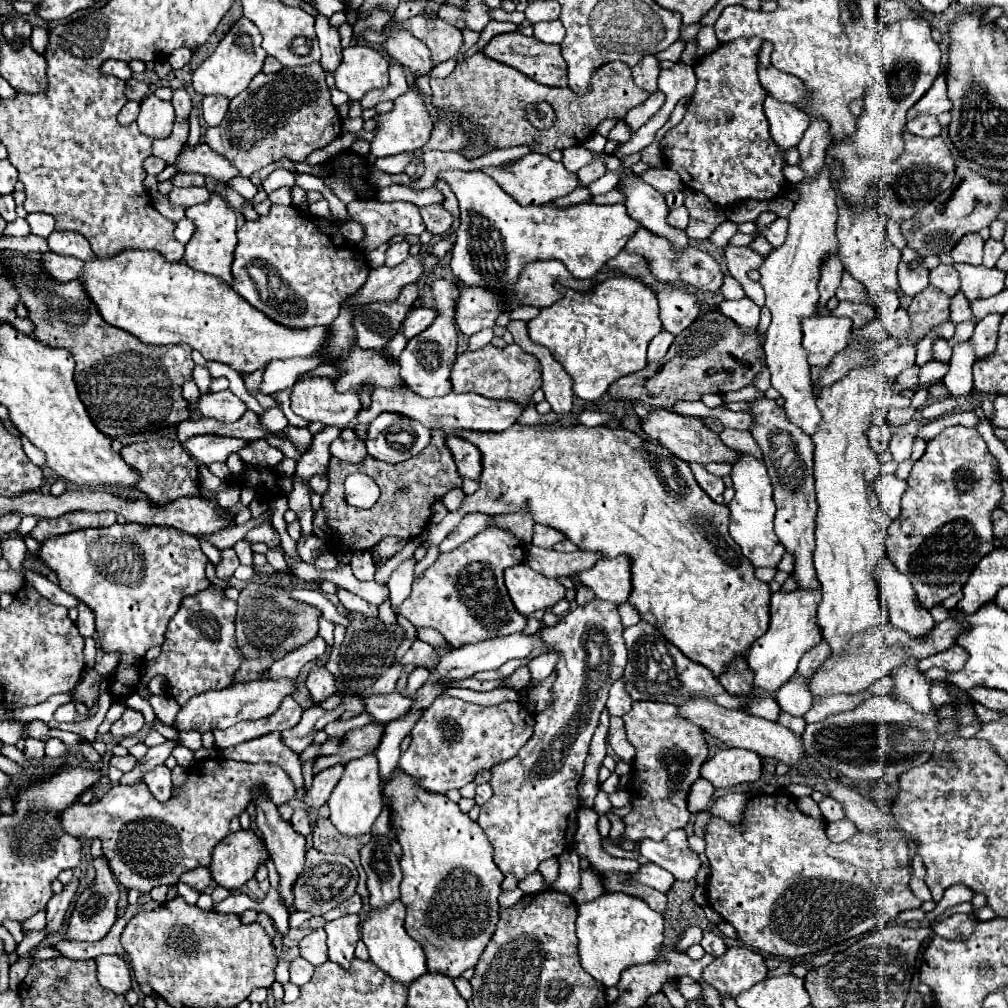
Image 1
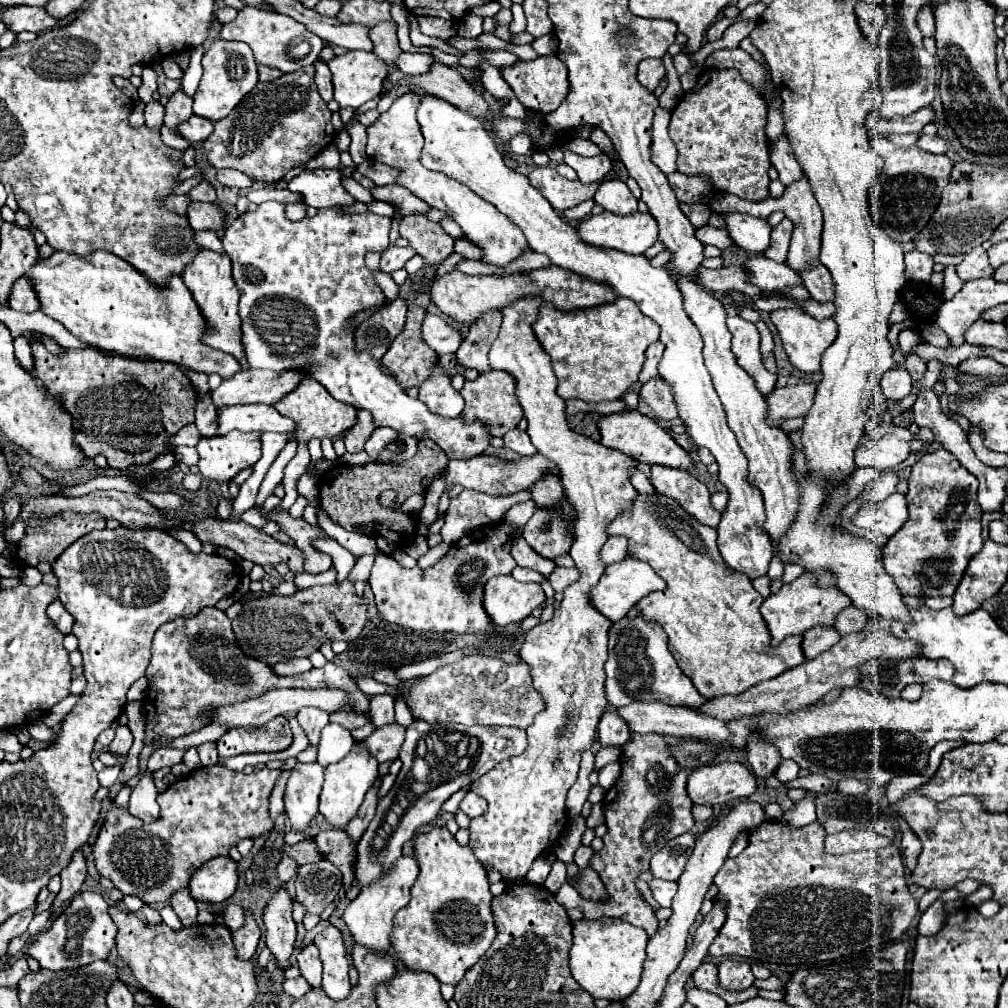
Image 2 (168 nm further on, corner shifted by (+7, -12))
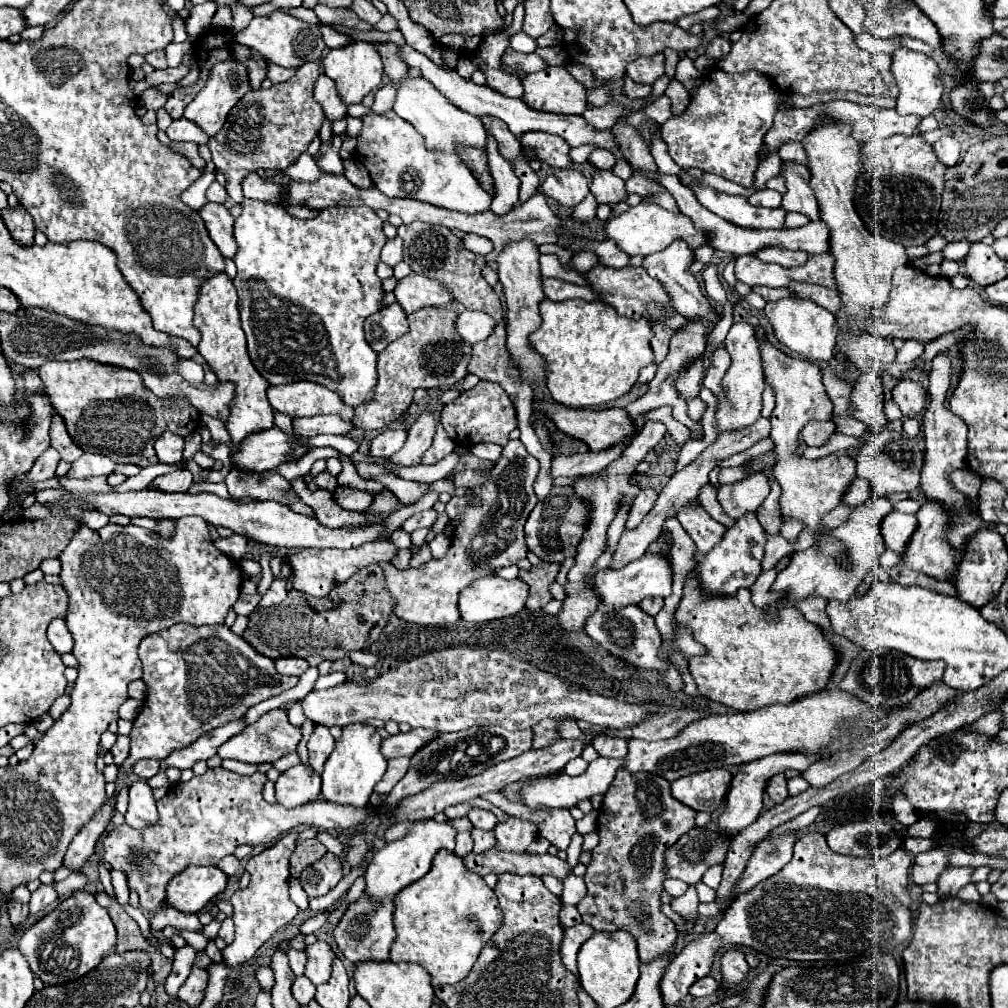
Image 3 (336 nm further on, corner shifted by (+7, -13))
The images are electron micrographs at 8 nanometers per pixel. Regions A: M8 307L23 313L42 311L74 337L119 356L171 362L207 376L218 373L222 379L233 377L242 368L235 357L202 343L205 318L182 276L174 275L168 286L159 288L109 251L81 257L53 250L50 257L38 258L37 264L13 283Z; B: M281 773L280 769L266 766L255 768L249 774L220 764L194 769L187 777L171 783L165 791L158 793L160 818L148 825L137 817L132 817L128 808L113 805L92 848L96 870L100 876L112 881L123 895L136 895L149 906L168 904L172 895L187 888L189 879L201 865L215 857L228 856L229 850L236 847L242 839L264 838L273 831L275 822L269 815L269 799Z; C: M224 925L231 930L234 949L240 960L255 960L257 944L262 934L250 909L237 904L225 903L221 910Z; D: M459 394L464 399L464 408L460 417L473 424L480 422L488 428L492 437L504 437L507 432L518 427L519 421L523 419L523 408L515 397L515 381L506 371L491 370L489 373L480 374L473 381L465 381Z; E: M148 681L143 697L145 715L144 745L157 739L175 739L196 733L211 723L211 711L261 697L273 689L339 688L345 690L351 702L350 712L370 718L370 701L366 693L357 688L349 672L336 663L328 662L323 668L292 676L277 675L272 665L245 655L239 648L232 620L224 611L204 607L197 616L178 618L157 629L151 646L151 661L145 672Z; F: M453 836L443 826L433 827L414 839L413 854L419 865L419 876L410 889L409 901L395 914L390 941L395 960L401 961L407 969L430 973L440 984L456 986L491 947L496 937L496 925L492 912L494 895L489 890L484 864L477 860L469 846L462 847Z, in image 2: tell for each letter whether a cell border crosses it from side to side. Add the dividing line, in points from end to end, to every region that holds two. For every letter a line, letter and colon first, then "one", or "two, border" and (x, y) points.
A: two, border (24, 276), (30, 280), (33, 286), (39, 304), (38, 310)
B: one
C: two, border (244, 909), (244, 923), (231, 932)
D: one
E: one
F: one

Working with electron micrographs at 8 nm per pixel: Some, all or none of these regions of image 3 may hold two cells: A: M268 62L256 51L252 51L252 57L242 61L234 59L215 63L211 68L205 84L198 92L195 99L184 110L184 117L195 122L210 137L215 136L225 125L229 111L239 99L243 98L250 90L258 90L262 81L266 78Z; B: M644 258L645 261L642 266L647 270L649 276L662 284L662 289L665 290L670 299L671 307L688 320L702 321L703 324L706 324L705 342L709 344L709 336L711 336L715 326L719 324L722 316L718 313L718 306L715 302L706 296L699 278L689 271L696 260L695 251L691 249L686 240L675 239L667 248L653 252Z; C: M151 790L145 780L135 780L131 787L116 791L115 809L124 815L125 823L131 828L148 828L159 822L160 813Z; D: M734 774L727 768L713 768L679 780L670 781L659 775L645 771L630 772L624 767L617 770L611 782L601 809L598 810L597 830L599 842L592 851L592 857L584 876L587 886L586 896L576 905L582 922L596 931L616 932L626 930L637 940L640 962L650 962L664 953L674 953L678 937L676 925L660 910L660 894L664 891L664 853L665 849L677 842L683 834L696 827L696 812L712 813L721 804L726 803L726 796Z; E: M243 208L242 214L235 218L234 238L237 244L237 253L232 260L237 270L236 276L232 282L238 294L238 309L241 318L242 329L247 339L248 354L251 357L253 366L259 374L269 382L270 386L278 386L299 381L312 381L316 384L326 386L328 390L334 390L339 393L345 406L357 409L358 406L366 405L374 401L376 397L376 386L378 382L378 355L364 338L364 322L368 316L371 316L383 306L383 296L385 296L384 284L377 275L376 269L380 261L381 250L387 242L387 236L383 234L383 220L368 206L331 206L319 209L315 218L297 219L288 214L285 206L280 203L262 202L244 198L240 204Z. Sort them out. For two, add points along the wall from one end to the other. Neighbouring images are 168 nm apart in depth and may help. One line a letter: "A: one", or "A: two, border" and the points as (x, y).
A: two, border (241, 63), (247, 69), (250, 89)
B: one
C: two, border (128, 787), (127, 808), (124, 814)
D: two, border (671, 781), (670, 793), (696, 811)
E: one

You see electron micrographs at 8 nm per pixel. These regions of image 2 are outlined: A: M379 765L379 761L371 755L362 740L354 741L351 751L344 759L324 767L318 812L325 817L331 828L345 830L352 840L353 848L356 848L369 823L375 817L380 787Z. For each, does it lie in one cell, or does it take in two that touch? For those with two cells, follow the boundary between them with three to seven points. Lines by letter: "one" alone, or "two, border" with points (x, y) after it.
A: two, border (379, 778), (364, 795), (359, 809), (347, 824), (345, 830)

